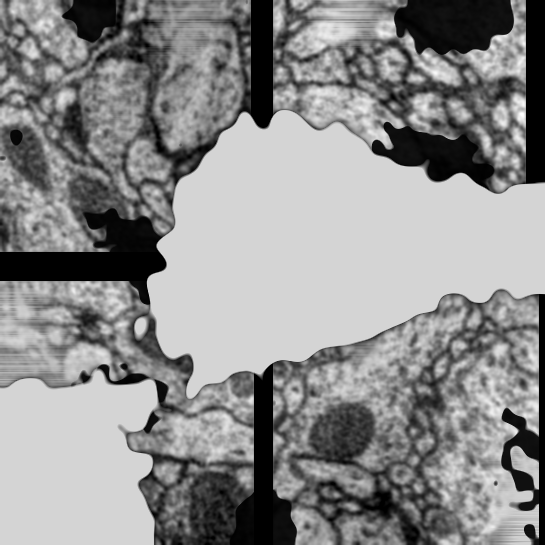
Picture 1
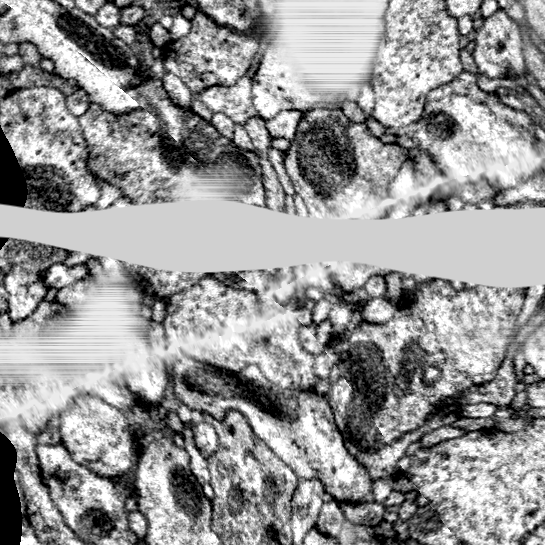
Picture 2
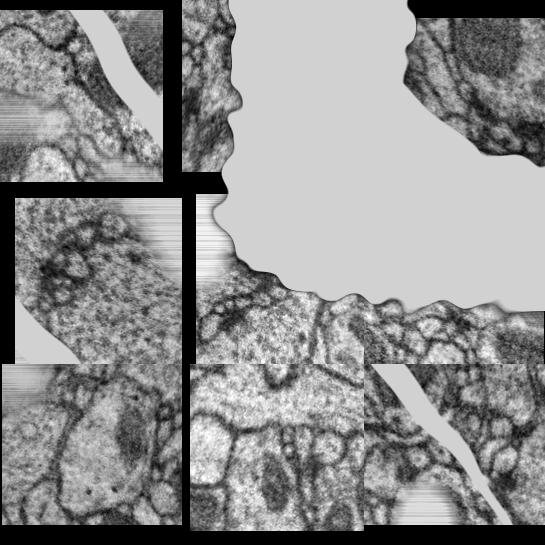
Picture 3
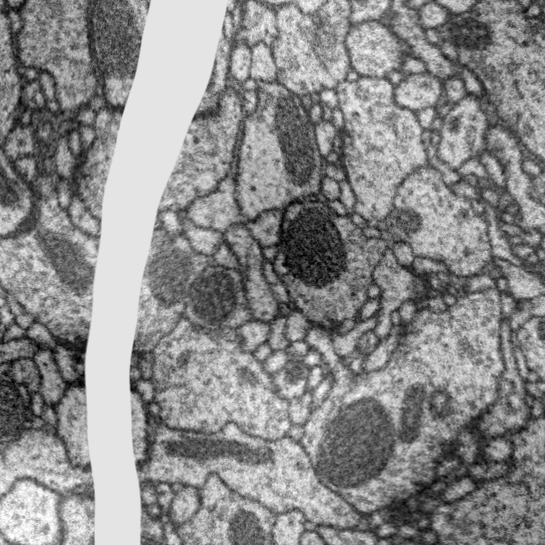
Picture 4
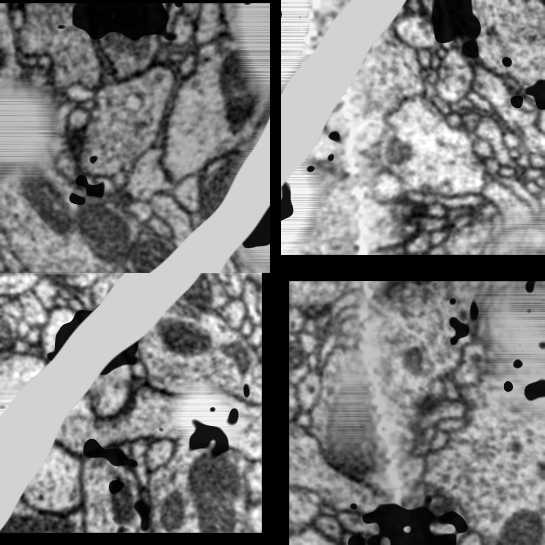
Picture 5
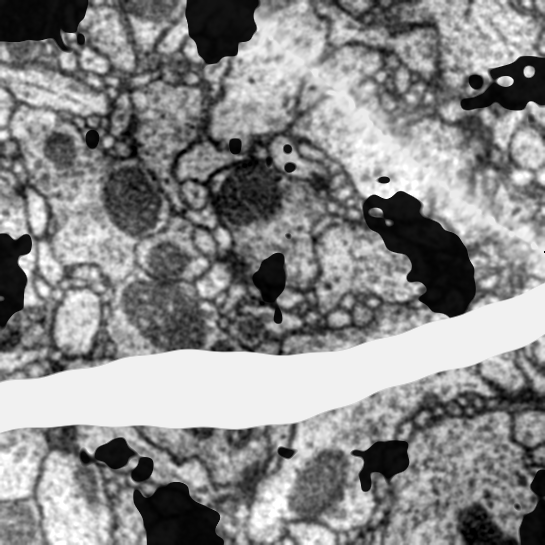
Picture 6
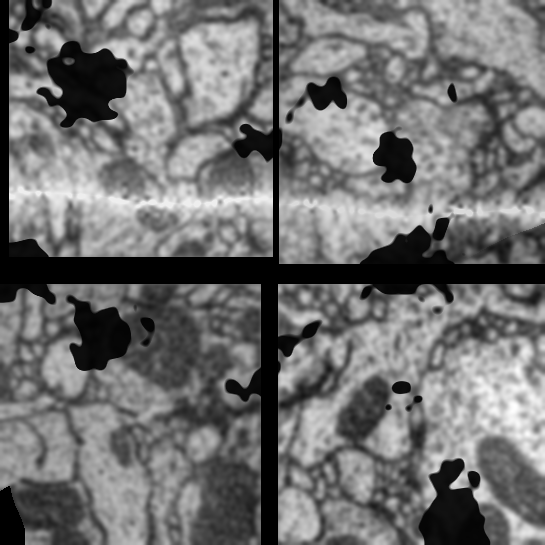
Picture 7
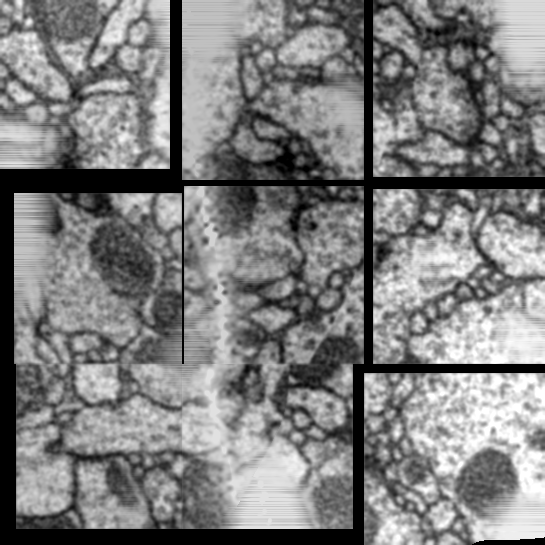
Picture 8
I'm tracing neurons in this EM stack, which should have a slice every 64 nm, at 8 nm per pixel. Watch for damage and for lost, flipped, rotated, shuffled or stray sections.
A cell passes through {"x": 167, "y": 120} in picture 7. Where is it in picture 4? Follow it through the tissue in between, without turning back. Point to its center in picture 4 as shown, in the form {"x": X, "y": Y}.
{"x": 196, "y": 154}

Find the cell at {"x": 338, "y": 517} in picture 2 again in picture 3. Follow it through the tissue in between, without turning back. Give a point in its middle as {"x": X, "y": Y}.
{"x": 68, "y": 146}

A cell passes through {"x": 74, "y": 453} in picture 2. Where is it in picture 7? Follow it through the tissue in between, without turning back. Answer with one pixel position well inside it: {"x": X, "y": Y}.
{"x": 0, "y": 458}

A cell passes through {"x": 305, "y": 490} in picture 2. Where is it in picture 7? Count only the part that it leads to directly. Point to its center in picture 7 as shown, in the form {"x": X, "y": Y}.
{"x": 385, "y": 372}

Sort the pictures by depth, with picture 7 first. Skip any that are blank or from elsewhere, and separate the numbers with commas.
7, 6, 8, 1, 3, 5, 4, 2

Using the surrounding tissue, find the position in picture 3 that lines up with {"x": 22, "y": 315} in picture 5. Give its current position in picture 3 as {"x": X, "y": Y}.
{"x": 401, "y": 345}

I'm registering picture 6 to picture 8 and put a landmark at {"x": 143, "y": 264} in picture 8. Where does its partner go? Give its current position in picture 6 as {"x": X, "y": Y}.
{"x": 150, "y": 210}

